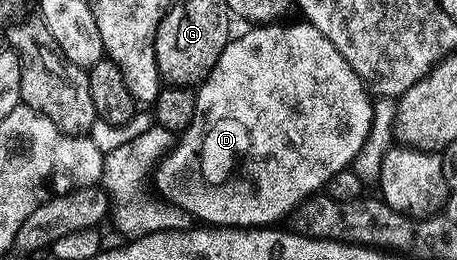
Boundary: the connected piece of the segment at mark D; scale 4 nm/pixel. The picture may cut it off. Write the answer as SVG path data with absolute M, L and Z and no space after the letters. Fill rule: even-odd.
M284 22L282 25L255 25L247 29L251 31L245 32L244 35L239 35L236 39L234 36L223 47L221 57L217 57L217 61L206 79L198 84L195 91L195 112L191 117L191 122L183 128L178 136L179 144L177 144L177 139L174 146L170 148L169 154L162 160L165 170L171 171L174 167L179 170L179 183L165 188L163 191L165 198L163 199L168 204L178 207L184 214L190 215L192 220L213 227L270 228L272 225L278 224L275 223L278 219L285 218L287 214L290 216L306 199L322 192L326 188L323 186L336 178L335 167L339 167L339 155L343 155L343 163L346 168L350 168L358 160L358 151L365 145L373 121L372 96L363 80L357 77L357 73L345 61L345 57L341 57L341 53L337 53L337 49L333 49L329 37L320 33L312 23L298 22ZM347 103L355 103L355 135L343 135L343 107L347 107Z

